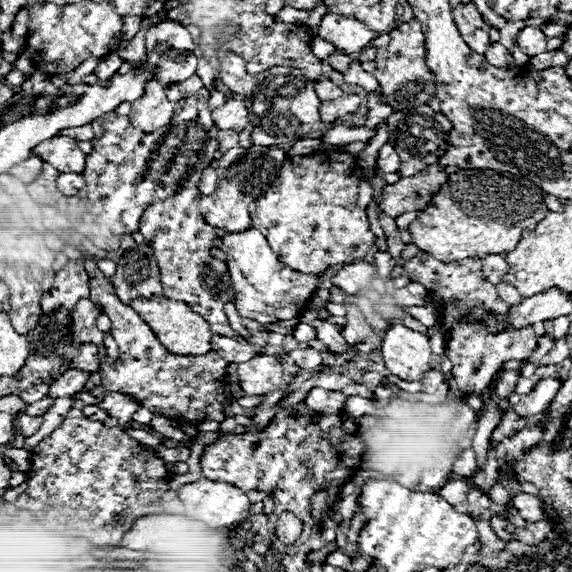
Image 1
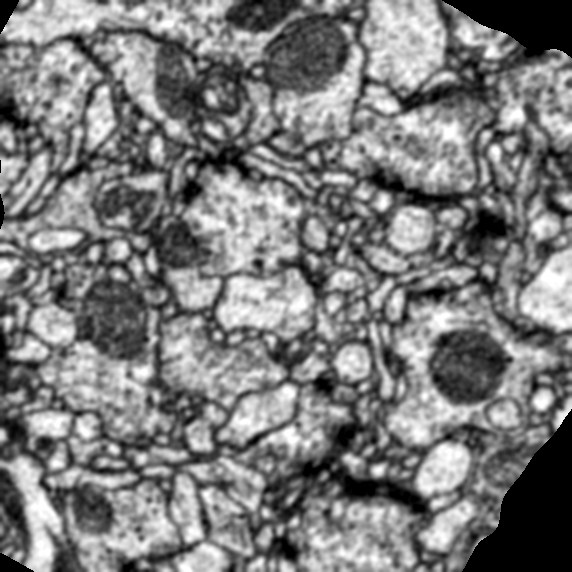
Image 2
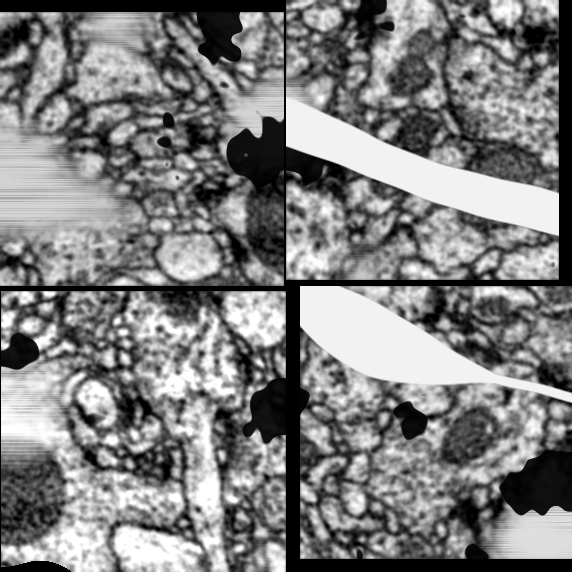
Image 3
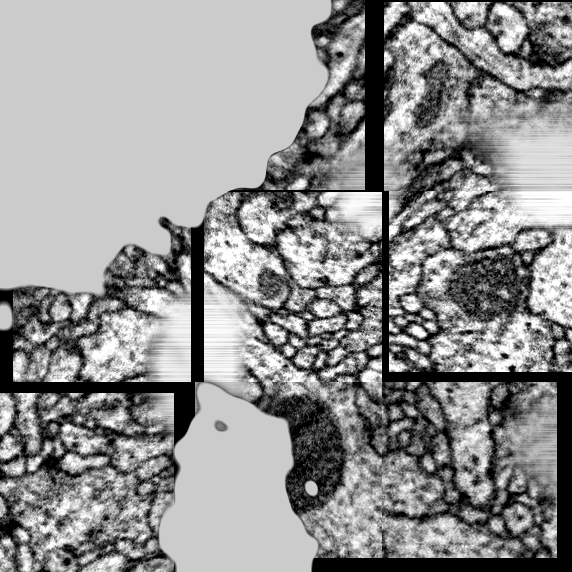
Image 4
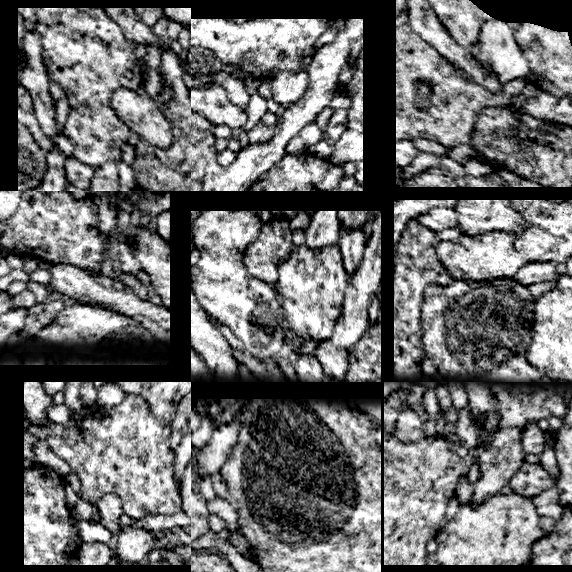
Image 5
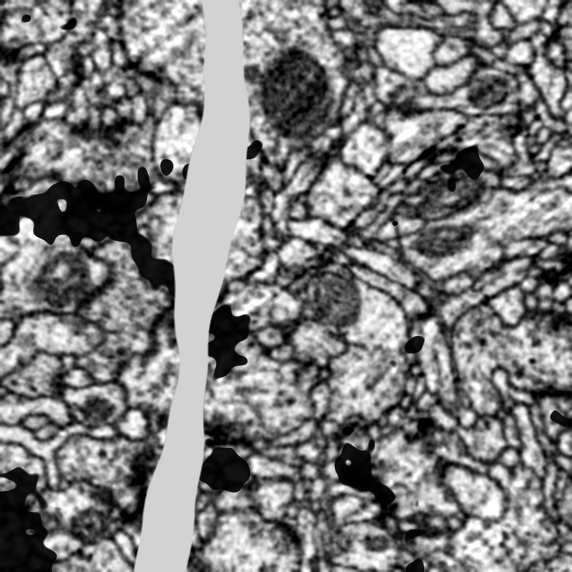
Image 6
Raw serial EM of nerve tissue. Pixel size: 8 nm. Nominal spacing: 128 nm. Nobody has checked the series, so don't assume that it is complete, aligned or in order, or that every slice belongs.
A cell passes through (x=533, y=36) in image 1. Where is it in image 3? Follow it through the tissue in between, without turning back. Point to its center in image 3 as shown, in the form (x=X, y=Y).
(x=503, y=10)

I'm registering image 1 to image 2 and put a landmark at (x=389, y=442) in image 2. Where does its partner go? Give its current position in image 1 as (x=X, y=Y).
(x=208, y=451)

